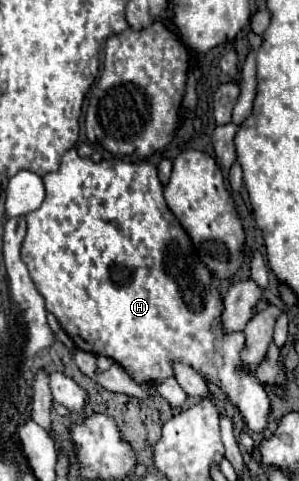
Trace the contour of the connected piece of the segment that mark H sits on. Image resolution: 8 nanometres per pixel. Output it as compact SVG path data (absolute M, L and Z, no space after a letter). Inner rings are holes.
M69 149L63 155L59 171L43 177L43 187L45 199L41 207L25 215L27 235L21 243L21 259L39 293L45 297L47 311L57 317L77 349L113 359L133 381L149 389L173 375L173 363L191 365L203 379L215 383L225 393L227 401L241 413L249 431L263 433L271 401L265 387L241 363L245 335L223 331L223 297L219 283L197 257L179 219L169 211L157 167L147 161L127 163L117 157L93 163L91 159L79 157L75 149ZM169 269L175 269L175 277ZM179 285L189 285L189 307L183 301Z

